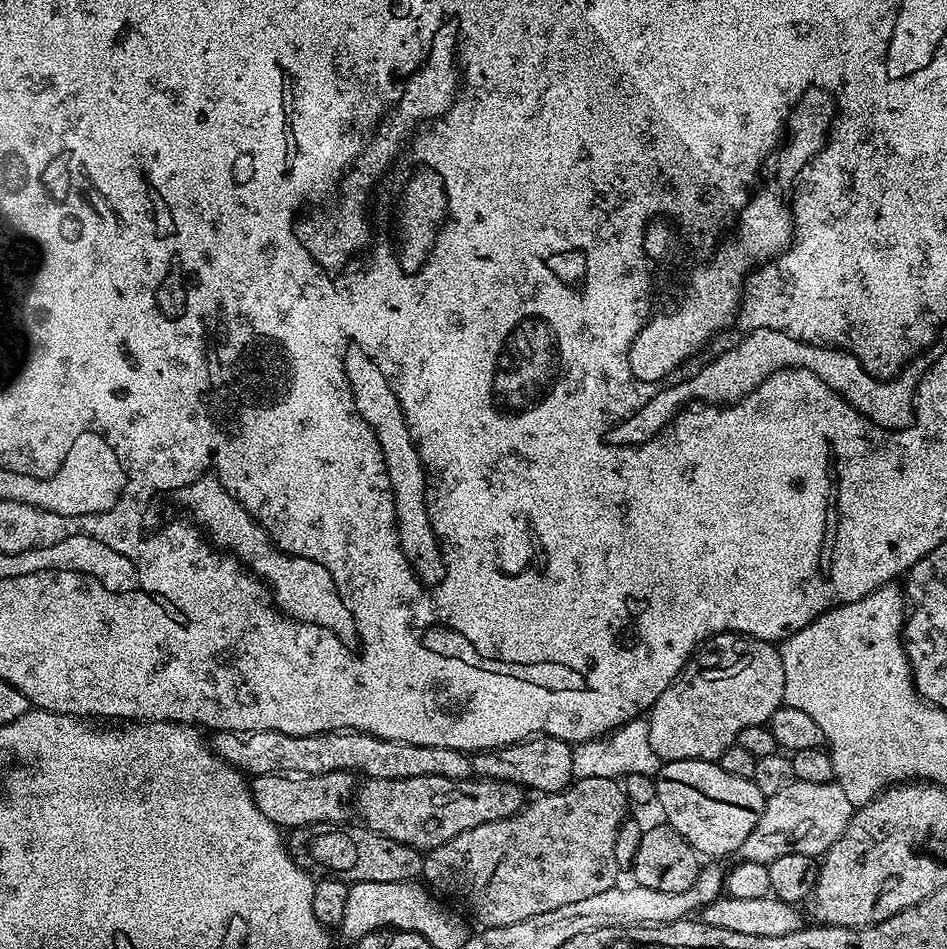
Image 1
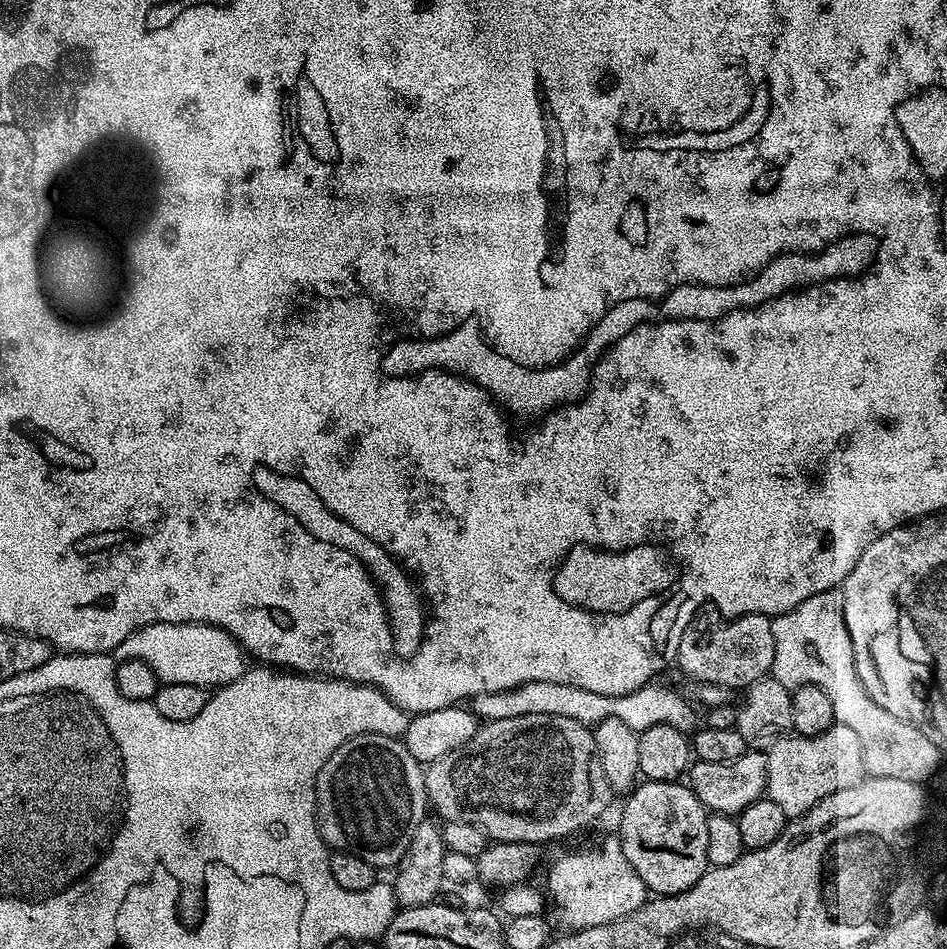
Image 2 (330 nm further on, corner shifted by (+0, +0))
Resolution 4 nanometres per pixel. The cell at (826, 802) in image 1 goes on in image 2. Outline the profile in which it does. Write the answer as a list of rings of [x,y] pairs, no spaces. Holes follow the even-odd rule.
[[[835,723],[830,730],[817,736],[797,736],[789,734],[781,736],[767,749],[768,765],[766,766],[766,796],[789,818],[805,816],[822,798],[834,794],[838,790],[846,790],[858,781],[865,779],[864,759],[862,758],[862,741],[847,726]]]

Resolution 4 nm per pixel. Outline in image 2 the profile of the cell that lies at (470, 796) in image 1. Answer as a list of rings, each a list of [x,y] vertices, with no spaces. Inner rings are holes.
[[[526,714],[522,718],[502,718],[487,721],[477,727],[476,737],[466,742],[463,750],[442,754],[435,762],[424,768],[424,790],[428,793],[428,804],[436,807],[435,815],[444,822],[470,822],[470,826],[478,826],[489,841],[501,844],[535,844],[543,846],[547,840],[560,840],[563,836],[572,836],[583,830],[587,824],[592,824],[608,808],[608,803],[614,799],[610,782],[606,782],[606,770],[602,770],[602,762],[598,758],[596,743],[592,737],[592,728],[580,724],[574,718],[562,718],[554,714]]]

